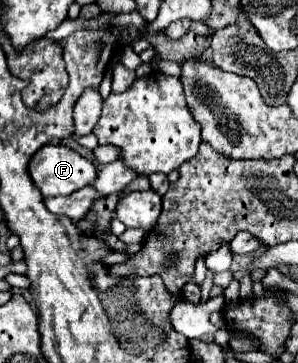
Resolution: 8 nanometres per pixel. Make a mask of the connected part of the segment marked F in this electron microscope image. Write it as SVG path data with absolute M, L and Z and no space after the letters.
M45 144L31 158L29 174L31 174L33 182L37 184L37 188L41 190L41 194L47 198L47 196L67 196L67 194L71 194L71 192L75 192L79 188L85 188L85 186L93 184L93 178L97 178L97 168L89 158L81 156L79 152L75 152L69 146Z

